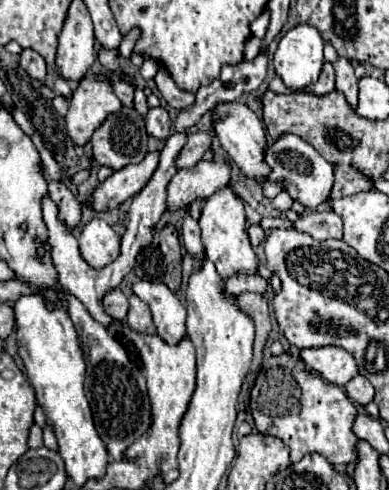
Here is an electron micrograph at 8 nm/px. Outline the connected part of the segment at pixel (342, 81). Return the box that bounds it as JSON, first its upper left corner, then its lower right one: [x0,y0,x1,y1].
[334,59,358,109]

